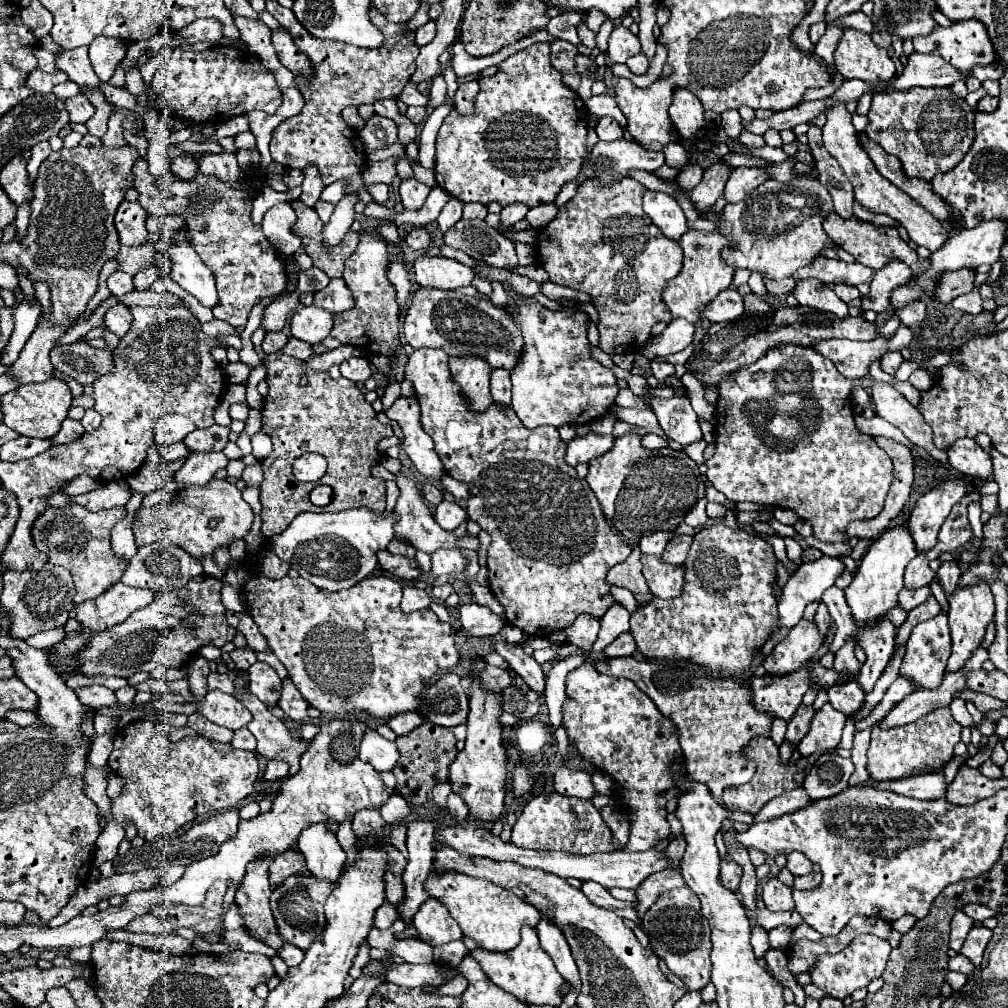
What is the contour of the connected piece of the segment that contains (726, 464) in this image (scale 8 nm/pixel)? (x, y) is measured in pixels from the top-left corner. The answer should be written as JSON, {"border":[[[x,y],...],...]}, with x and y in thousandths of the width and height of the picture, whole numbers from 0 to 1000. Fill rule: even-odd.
{"border":[[[773,340],[771,344],[765,344],[755,356],[751,356],[749,360],[745,360],[743,364],[735,364],[727,370],[723,370],[715,382],[713,382],[713,398],[711,398],[711,412],[709,414],[709,451],[699,459],[701,461],[701,475],[703,479],[715,487],[723,497],[727,499],[735,499],[735,497],[747,497],[747,499],[765,499],[769,503],[779,503],[779,505],[787,505],[793,515],[803,517],[807,521],[807,531],[814,537],[834,537],[838,531],[838,523],[842,521],[842,517],[848,515],[866,515],[874,509],[884,475],[886,475],[886,461],[882,451],[878,451],[878,447],[874,447],[874,443],[870,443],[870,439],[866,438],[866,434],[854,430],[848,424],[846,418],[846,404],[842,398],[844,386],[852,382],[852,378],[842,378],[838,376],[822,356],[818,356],[816,352],[813,352],[809,346],[805,344],[795,344],[789,340]]]}

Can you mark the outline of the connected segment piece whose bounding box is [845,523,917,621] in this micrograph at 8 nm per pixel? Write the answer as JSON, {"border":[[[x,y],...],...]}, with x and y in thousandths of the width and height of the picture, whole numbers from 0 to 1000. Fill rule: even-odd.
{"border":[[[900,519],[880,525],[872,535],[868,535],[862,541],[858,553],[850,563],[850,568],[844,580],[838,584],[840,598],[850,616],[868,616],[870,612],[876,612],[882,604],[890,602],[890,588],[896,584],[898,563],[908,551],[910,551],[910,545]]]}

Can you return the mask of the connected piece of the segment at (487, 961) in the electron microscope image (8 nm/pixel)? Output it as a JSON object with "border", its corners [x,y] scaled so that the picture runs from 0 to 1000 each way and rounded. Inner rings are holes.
{"border":[[[525,918],[517,920],[517,934],[507,943],[487,945],[481,941],[473,941],[467,947],[477,955],[479,963],[493,979],[511,987],[515,993],[523,993],[525,997],[549,997],[549,999],[557,997],[557,987],[553,983],[561,975],[561,971],[553,965],[553,961],[549,959],[549,953],[537,941],[533,924],[529,920],[525,920]]]}

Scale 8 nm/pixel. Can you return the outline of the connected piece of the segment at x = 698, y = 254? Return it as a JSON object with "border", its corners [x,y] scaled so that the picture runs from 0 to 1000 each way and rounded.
{"border":[[[680,229],[674,243],[678,245],[680,251],[678,267],[674,269],[672,275],[668,275],[662,281],[658,289],[658,299],[662,301],[668,316],[678,314],[686,320],[691,320],[695,305],[699,305],[703,299],[707,299],[715,289],[723,287],[727,281],[729,267],[715,257],[715,249],[723,245],[723,239],[713,229]]]}

